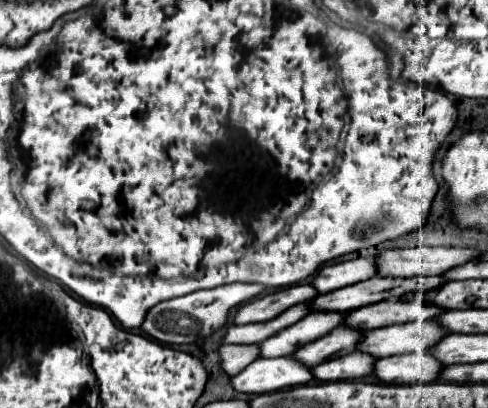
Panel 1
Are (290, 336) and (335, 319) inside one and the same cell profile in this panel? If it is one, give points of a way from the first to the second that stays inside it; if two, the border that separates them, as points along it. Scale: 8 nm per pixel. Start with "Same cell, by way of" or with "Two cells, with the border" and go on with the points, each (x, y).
Same cell, by way of (312, 327)

